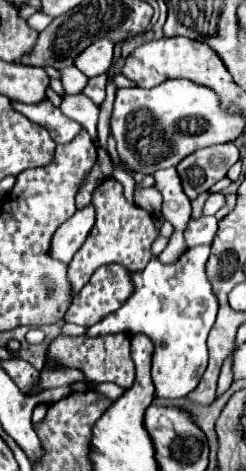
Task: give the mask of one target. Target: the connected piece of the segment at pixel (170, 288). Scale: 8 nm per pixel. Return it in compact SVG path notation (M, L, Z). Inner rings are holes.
M202 245L188 249L174 265L164 265L158 261L158 257L152 256L144 271L132 273L134 293L128 297L128 301L118 311L106 315L100 323L88 327L88 335L118 331L148 335L154 343L152 381L156 385L158 397L186 397L196 389L200 381L200 369L208 363L206 337L214 325L218 311L218 299L206 277L208 255L210 247Z

